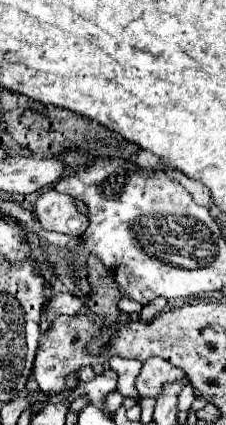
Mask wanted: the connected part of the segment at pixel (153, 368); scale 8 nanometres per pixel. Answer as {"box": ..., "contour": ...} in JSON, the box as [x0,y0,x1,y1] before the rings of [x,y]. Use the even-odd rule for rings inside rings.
{"box":[136,357,188,397],"contour":[[[152,357],[144,361],[142,371],[136,379],[136,389],[140,391],[142,397],[158,397],[166,383],[176,383],[176,381],[182,381],[184,385],[188,383],[188,377],[184,375],[184,371],[180,371],[178,367],[172,367],[164,359]]]}

